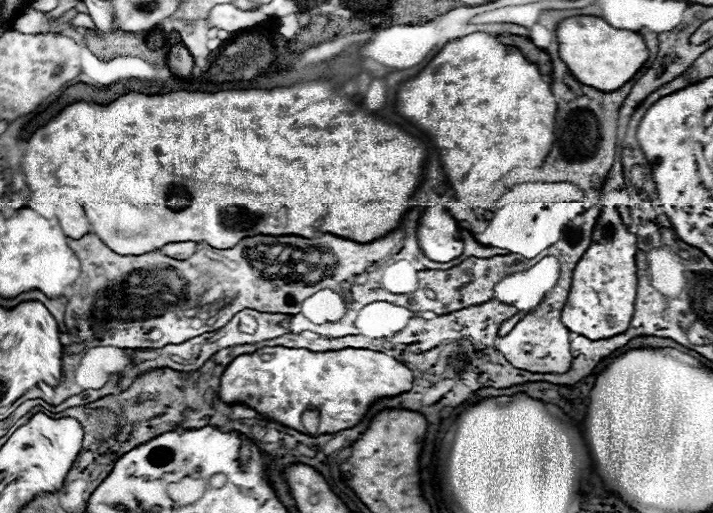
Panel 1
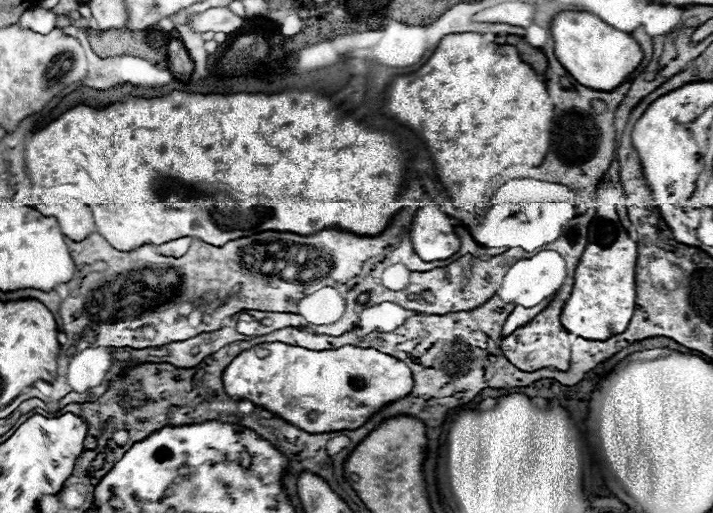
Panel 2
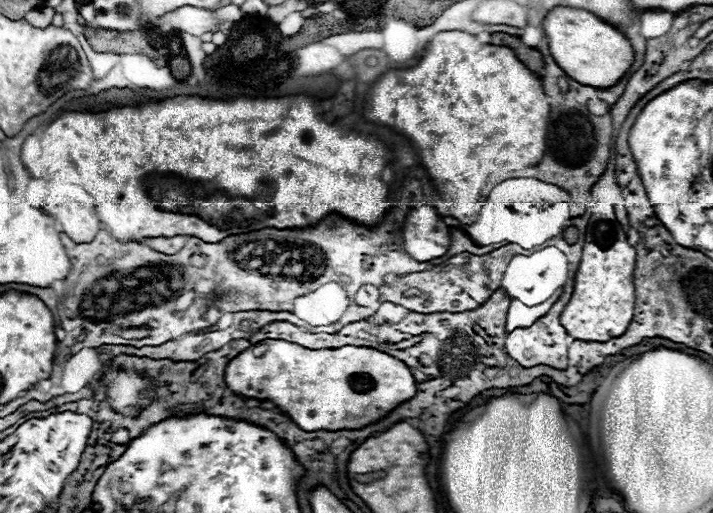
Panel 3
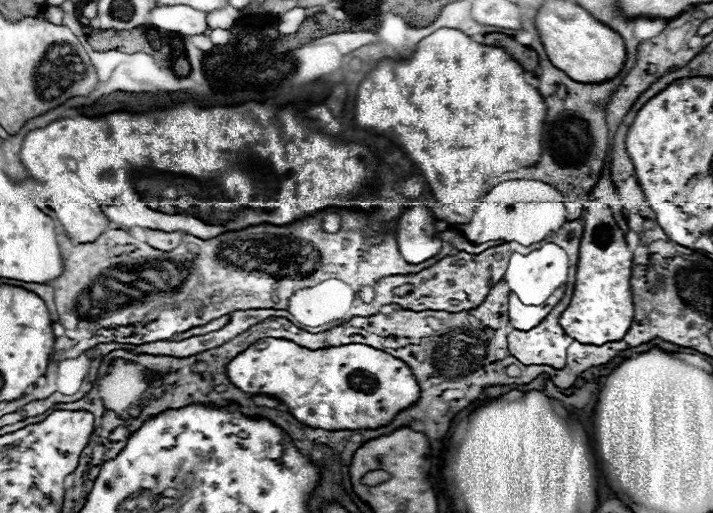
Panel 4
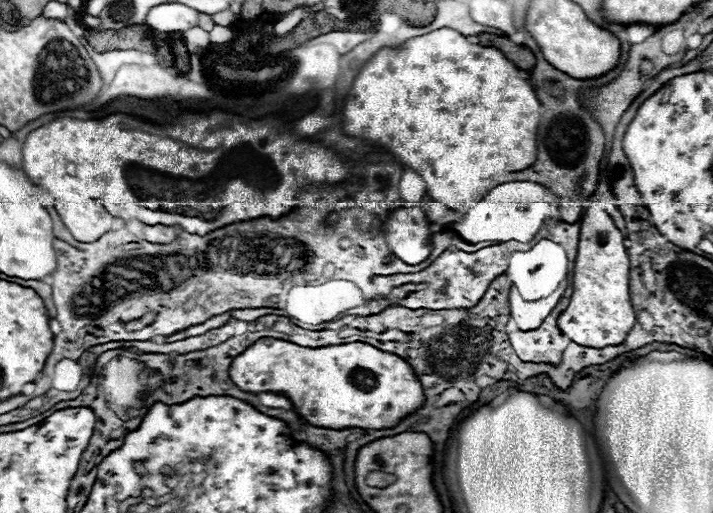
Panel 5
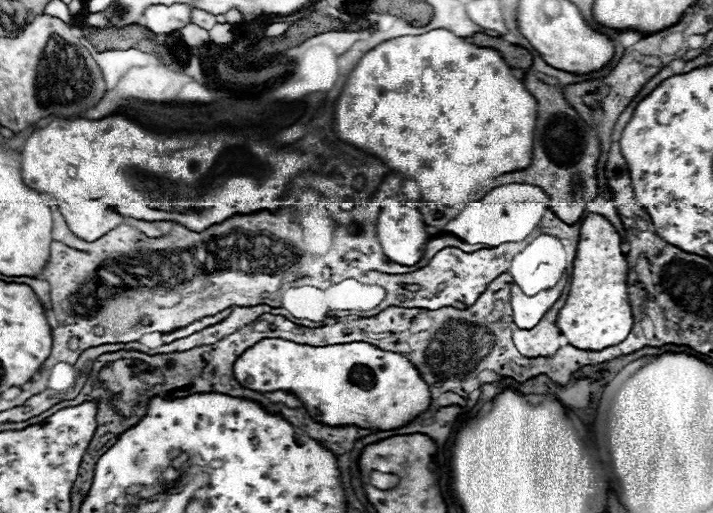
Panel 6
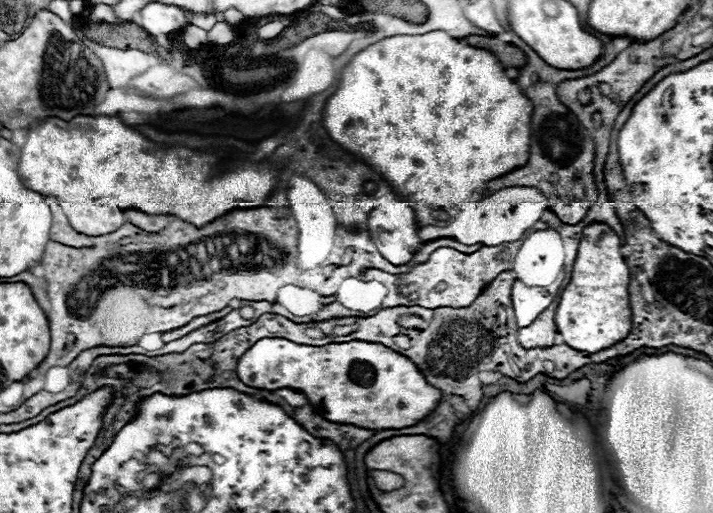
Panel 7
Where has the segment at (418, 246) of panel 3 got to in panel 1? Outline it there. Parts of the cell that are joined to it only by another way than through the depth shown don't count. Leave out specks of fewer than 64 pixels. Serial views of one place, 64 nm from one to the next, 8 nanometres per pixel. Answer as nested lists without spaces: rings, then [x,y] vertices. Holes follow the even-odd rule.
[[[430,206],[418,228],[418,242],[424,254],[436,262],[450,262],[464,252],[456,218],[442,206]]]

